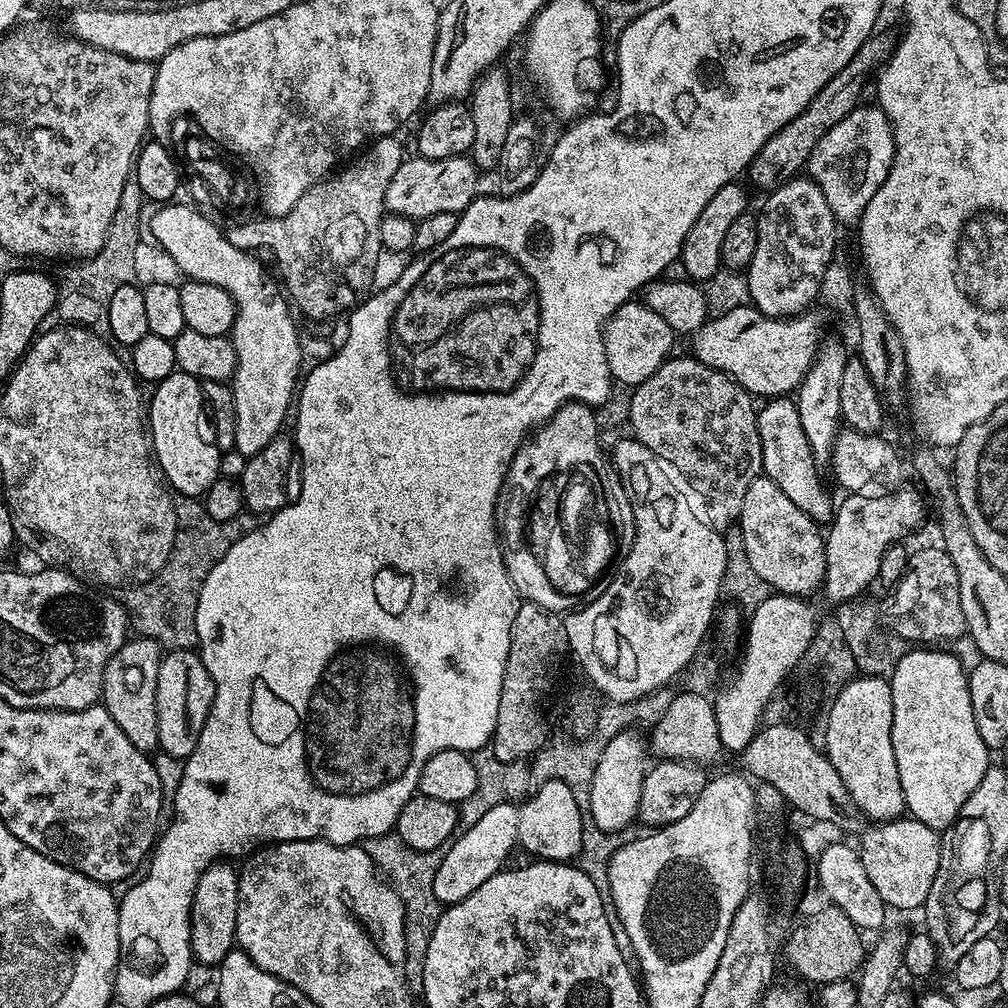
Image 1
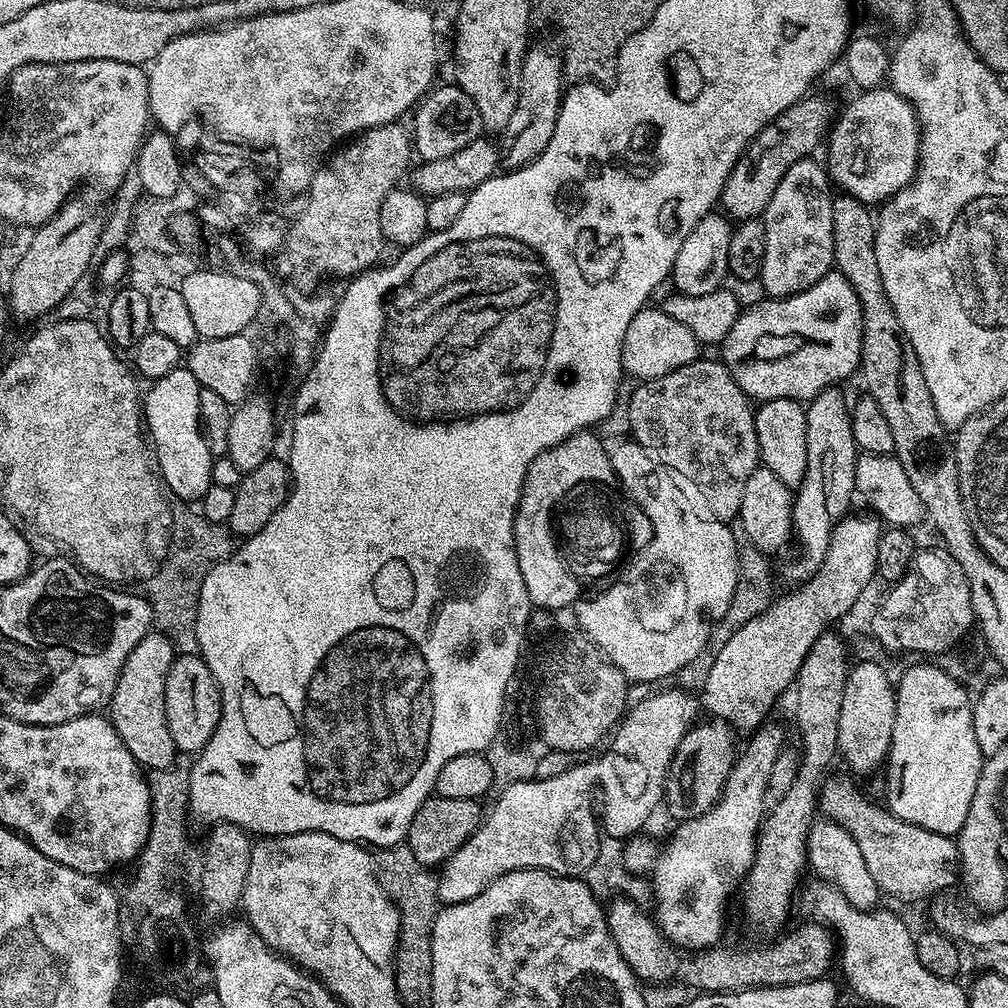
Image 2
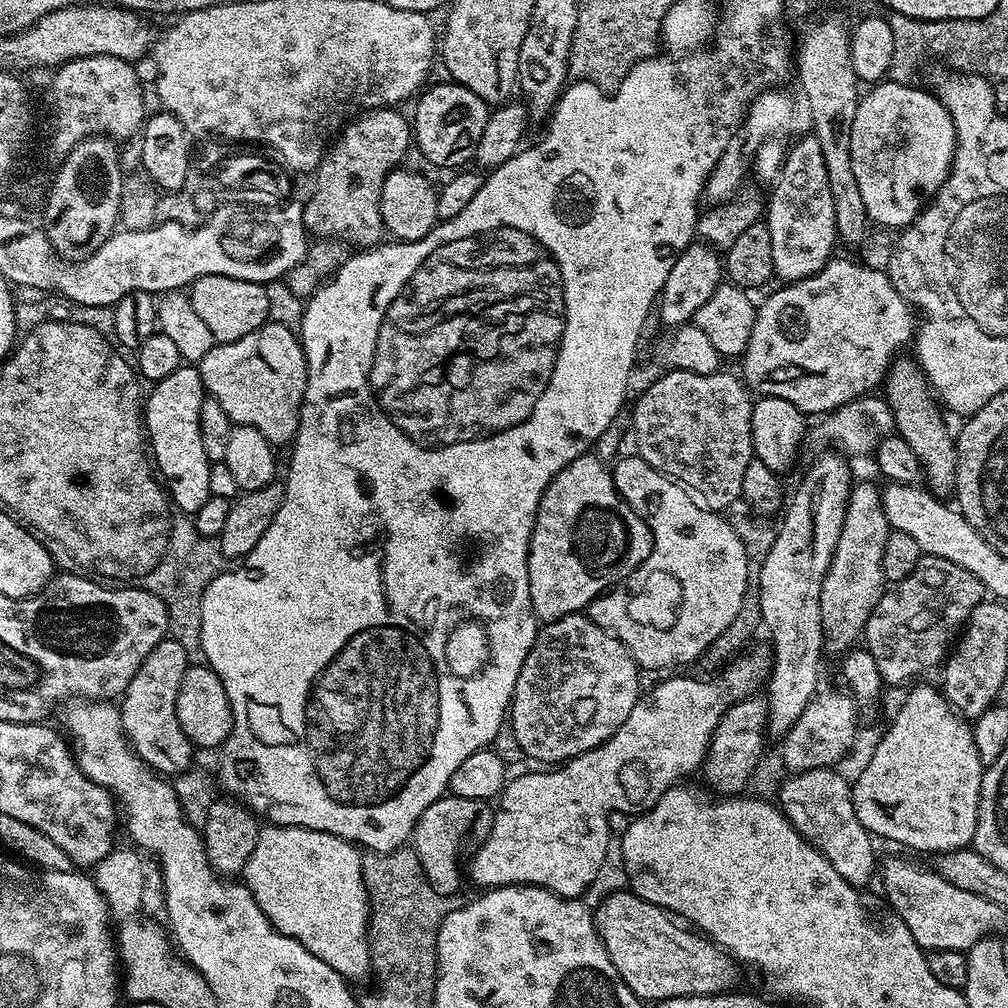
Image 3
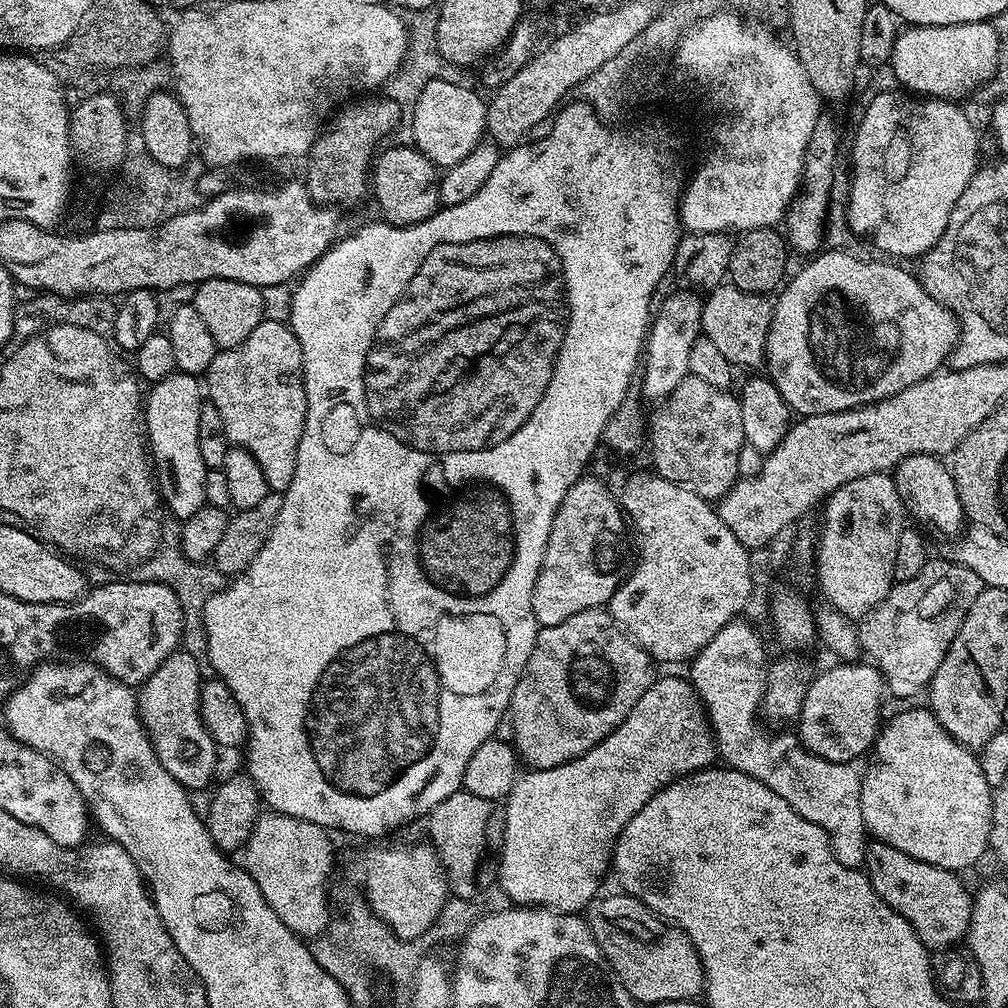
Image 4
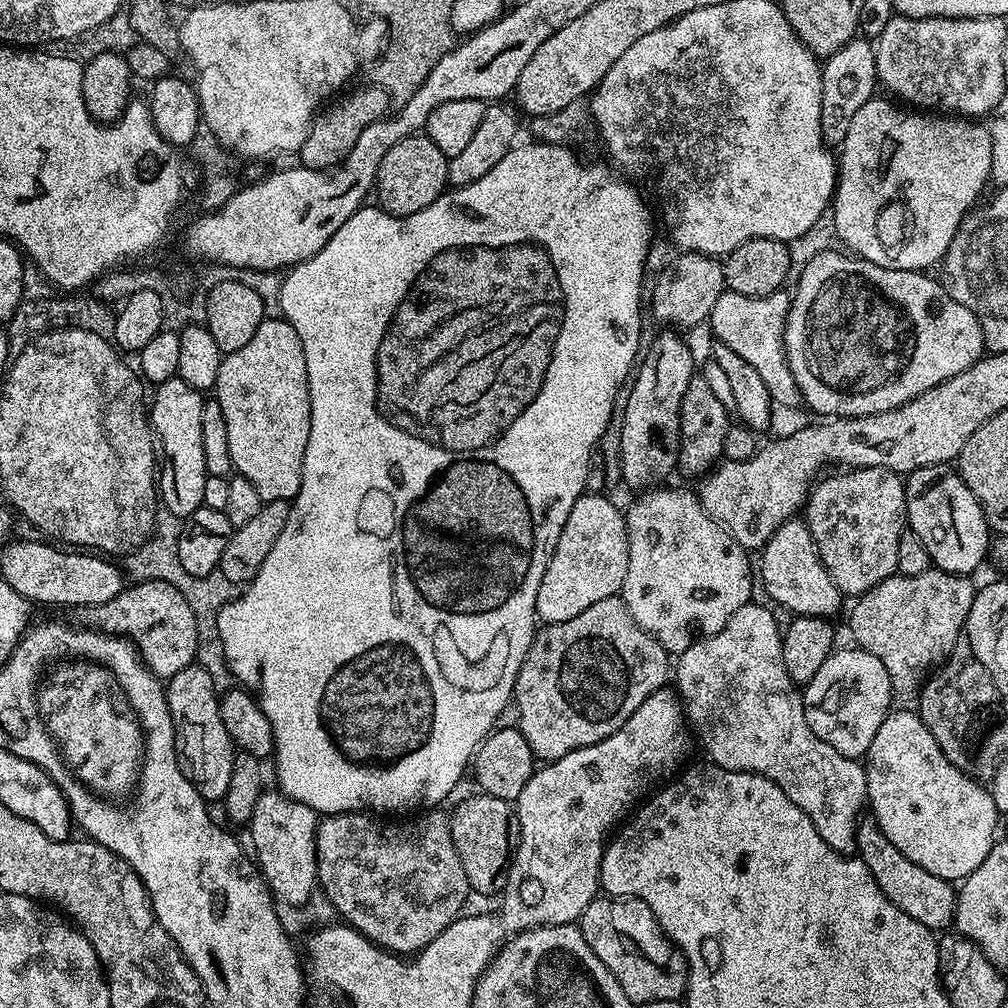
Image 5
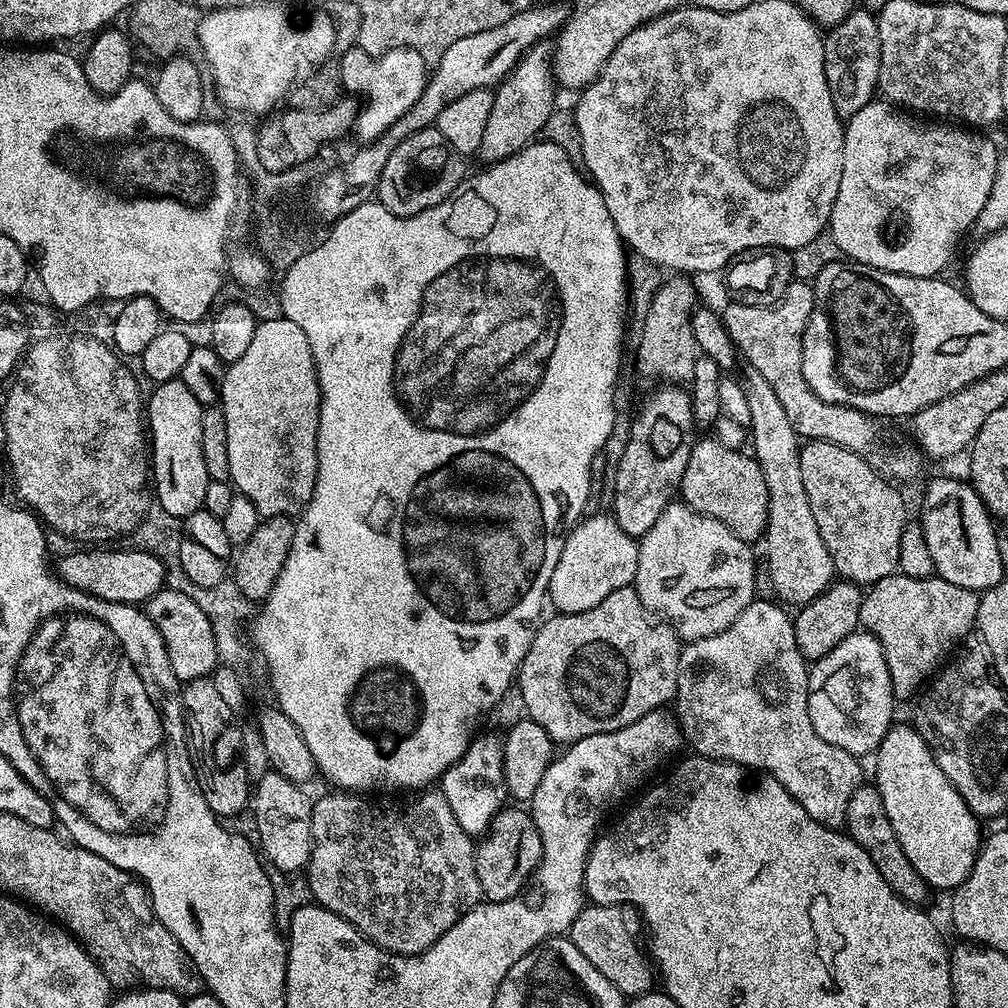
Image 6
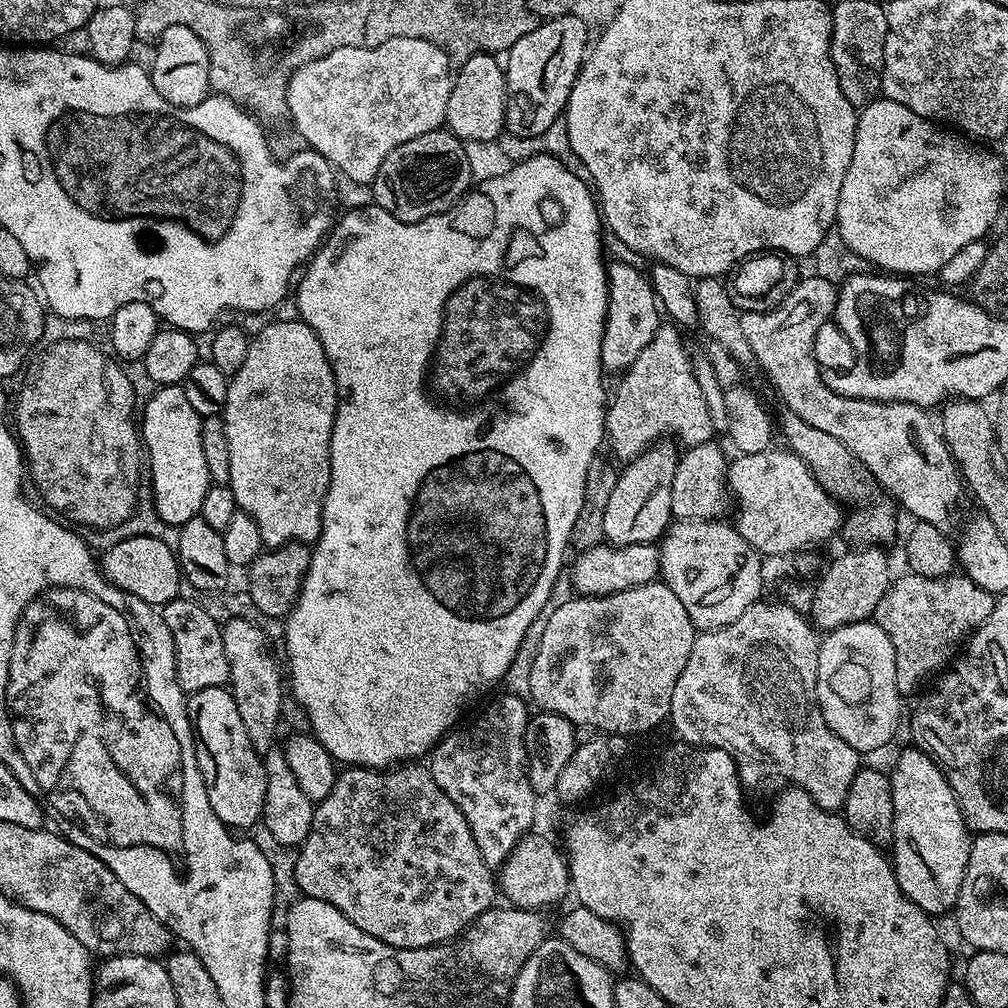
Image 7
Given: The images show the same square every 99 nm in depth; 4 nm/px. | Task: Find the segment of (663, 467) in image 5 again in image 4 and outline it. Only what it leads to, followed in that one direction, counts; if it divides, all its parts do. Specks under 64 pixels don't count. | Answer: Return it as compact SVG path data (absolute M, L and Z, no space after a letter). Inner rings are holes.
M695 291L672 292L664 301L659 301L646 337L646 355L642 360L642 376L644 372L644 392L653 402L666 398L690 375L690 350L694 342L702 334L702 310L704 300Z

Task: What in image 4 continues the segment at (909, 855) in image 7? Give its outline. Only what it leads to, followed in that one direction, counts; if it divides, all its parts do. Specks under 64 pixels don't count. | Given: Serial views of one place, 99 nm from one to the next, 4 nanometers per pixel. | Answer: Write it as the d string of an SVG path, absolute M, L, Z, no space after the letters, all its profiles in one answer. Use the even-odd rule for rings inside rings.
M927 707L908 708L900 712L892 721L881 727L874 747L871 749L872 765L868 773L863 773L860 782L860 801L862 802L862 818L869 837L881 840L884 844L894 846L894 850L902 850L902 854L910 854L910 858L918 858L922 862L930 862L930 866L945 868L951 872L963 873L963 868L972 868L989 851L990 826L992 825L993 785L986 782L986 774L982 774L982 766L977 753L970 748L963 748L948 731L938 722L938 718Z

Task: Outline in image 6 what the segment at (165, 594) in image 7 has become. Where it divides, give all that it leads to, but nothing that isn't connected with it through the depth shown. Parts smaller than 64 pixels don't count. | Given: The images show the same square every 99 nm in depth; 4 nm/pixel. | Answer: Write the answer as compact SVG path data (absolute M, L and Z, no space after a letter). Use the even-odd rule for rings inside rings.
M88 546L80 551L84 552L72 552L69 556L61 558L60 568L58 564L60 579L70 586L74 586L83 592L89 592L90 595L102 598L106 602L140 606L165 587L165 564L153 553L134 548L113 548L111 546Z

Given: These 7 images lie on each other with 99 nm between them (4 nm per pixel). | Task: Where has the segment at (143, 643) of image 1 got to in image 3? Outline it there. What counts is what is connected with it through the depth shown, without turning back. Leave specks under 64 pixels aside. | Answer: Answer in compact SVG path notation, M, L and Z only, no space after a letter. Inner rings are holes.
M165 638L161 644L154 646L154 650L150 650L146 662L138 666L138 674L130 678L130 686L118 704L124 735L128 737L133 750L146 761L153 772L168 778L179 776L194 764L194 745L182 730L176 709L178 690L189 666L186 650L182 650L178 641Z

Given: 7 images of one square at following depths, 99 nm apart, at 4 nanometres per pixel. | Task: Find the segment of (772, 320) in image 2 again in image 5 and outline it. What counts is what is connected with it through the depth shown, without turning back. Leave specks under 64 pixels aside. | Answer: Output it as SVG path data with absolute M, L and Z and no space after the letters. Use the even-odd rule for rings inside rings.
M816 252L805 262L804 269L800 272L800 281L796 284L796 292L791 293L792 305L784 327L784 353L790 366L790 374L794 376L794 382L800 391L800 399L805 405L809 404L814 411L821 412L821 417L869 416L894 410L908 400L918 398L918 394L954 378L954 374L962 374L962 370L966 370L974 361L985 355L980 319L970 310L966 310L962 302L954 302L954 298L950 298L950 294L939 279L931 280L923 271L907 272L883 268L869 260L862 260L855 254L840 252Z

